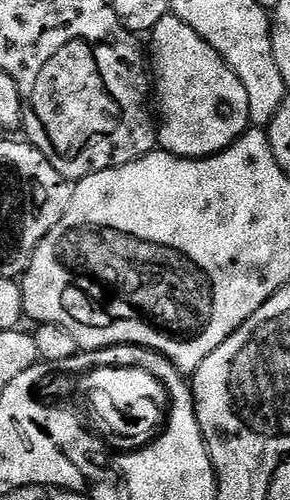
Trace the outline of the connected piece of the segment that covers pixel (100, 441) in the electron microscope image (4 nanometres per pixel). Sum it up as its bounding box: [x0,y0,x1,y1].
[29,364,169,458]

